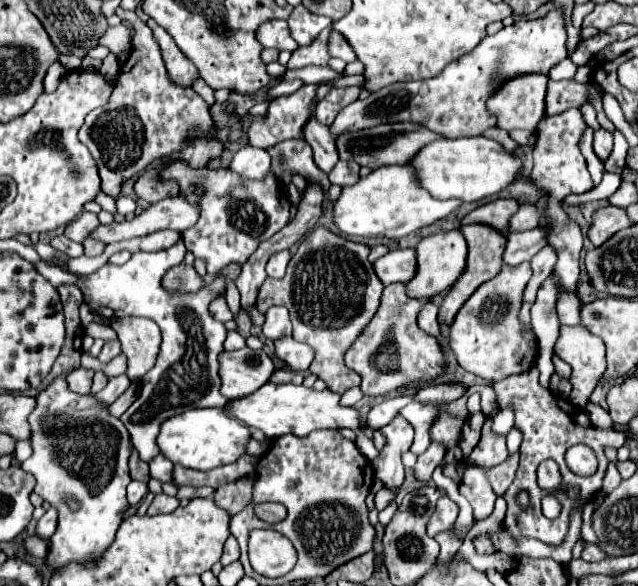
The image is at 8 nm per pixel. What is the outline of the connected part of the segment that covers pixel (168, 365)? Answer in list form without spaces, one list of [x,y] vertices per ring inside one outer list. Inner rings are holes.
[[[180,239],[174,246],[158,252],[134,252],[132,258],[122,266],[102,266],[90,276],[84,276],[80,290],[84,292],[86,304],[98,312],[98,304],[104,306],[112,316],[124,318],[128,314],[146,316],[154,320],[162,332],[160,352],[156,356],[154,368],[146,372],[140,380],[140,396],[136,402],[120,416],[126,430],[130,432],[134,448],[140,452],[144,462],[150,462],[158,454],[156,436],[160,424],[190,408],[216,408],[226,406],[228,398],[220,394],[220,376],[218,376],[218,356],[224,352],[226,328],[222,322],[216,322],[208,306],[210,302],[226,290],[222,280],[212,282],[208,288],[202,288],[198,294],[172,294],[162,288],[162,276],[168,268],[184,260],[186,248]],[[212,352],[212,360],[208,354]]]

